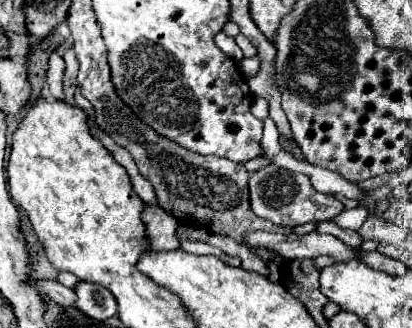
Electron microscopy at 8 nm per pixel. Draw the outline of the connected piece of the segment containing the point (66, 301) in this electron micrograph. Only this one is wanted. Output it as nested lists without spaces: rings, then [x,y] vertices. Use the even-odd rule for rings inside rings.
[[[34,280],[32,284],[36,286],[36,290],[38,290],[38,288],[44,288],[44,294],[46,294],[52,302],[56,302],[56,304],[60,304],[60,306],[72,306],[74,300],[76,300],[74,292],[72,292],[70,288],[66,288],[66,286],[62,286],[60,282],[56,282],[56,280]]]

